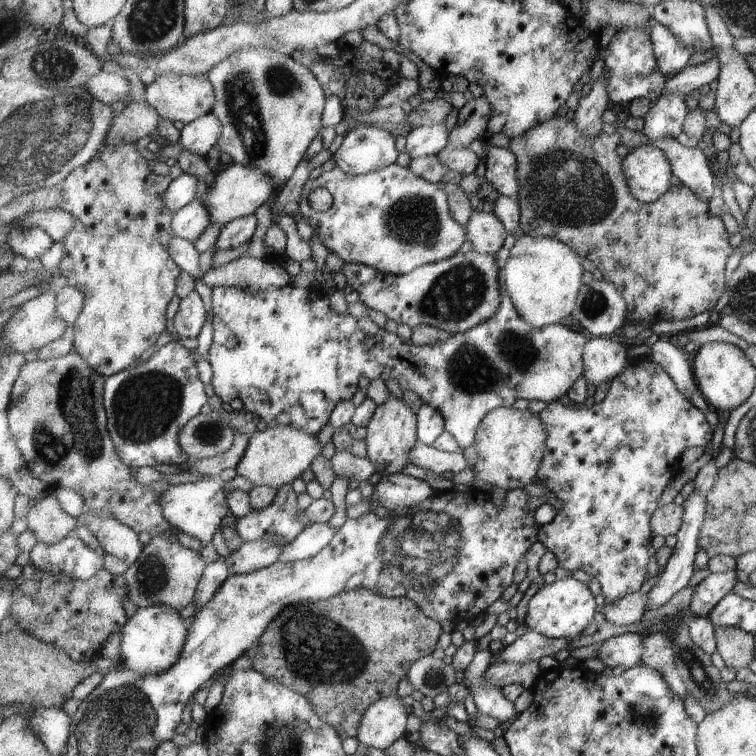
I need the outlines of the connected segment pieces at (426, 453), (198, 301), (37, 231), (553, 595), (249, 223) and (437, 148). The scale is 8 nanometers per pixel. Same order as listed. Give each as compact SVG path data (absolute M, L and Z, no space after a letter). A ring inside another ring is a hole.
M425 445L414 448L411 455L411 463L434 473L459 475L459 472L467 470L467 458L461 453L440 451L433 445Z
M197 292L189 294L181 299L177 316L173 319L174 329L178 339L197 339L207 322L207 308L203 304L203 298Z
M39 227L14 228L7 247L28 260L40 259L55 242Z
M571 577L543 585L527 604L525 624L533 631L548 638L561 639L581 636L583 630L597 616L595 595L589 590L588 585Z
M257 214L237 218L230 224L225 224L225 227L221 228L218 241L215 244L216 249L229 250L229 248L239 248L239 246L247 244L255 236L257 228L259 228Z
M444 122L415 127L406 136L408 142L405 152L410 155L411 160L438 156L441 150L445 150L450 144L449 136L449 130Z

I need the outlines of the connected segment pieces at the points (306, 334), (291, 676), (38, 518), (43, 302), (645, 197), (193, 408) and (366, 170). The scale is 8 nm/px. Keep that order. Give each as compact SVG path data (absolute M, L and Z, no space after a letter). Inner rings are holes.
M501 282L501 308L499 312L487 320L484 324L474 327L465 333L458 333L451 335L446 342L437 342L433 346L417 346L412 340L405 342L403 338L397 336L397 334L389 333L385 328L379 329L379 326L369 320L368 317L363 317L357 320L354 316L347 314L339 314L335 312L331 306L329 306L329 297L325 298L319 295L312 286L306 288L295 288L295 286L285 286L282 288L267 288L267 290L259 290L259 292L249 292L249 290L243 290L243 288L215 288L212 290L212 311L214 322L214 342L213 346L207 356L207 360L212 366L213 375L211 384L215 390L215 393L226 406L231 400L237 400L237 398L243 402L243 412L252 413L255 418L262 418L269 427L276 427L279 425L289 425L295 428L304 430L313 436L317 436L327 424L330 423L330 416L333 414L335 408L339 403L343 401L353 400L355 391L359 388L359 380L367 377L369 380L381 379L387 382L387 380L397 380L398 386L401 390L412 390L421 399L423 404L433 405L439 409L439 412L443 414L443 418L446 421L446 431L455 436L458 444L463 448L474 447L477 448L478 444L478 431L482 424L483 418L489 414L489 412L495 411L500 407L511 407L515 404L515 400L525 399L528 402L531 400L540 400L545 403L566 400L571 388L575 385L575 382L584 376L584 360L583 352L585 344L587 344L587 338L575 330L570 330L567 326L561 324L551 324L544 328L535 328L531 326L523 316L519 313L517 306L513 304L511 296L507 291L506 282Z
M361 587L323 600L323 604L299 604L287 608L287 612L283 612L283 616L279 616L279 620L275 620L275 624L271 624L271 628L267 628L247 651L247 656L256 671L265 672L268 678L275 678L283 682L283 686L305 694L315 706L314 711L345 740L358 735L363 715L373 703L397 696L399 683L411 665L435 652L441 634L443 626L440 622L428 617L409 597L387 598Z
M49 495L30 508L27 528L34 533L38 541L56 545L71 536L77 528L76 519L67 514L63 506Z
M44 293L15 310L13 316L4 326L2 340L7 344L7 348L5 348L7 352L11 350L11 352L27 354L27 352L33 352L33 350L42 351L44 347L47 347L47 344L65 336L69 326L62 316L59 316L56 295Z
M653 145L633 150L623 160L631 193L643 203L655 204L673 187L673 172L666 153Z
M178 339L169 342L154 352L148 360L140 362L136 367L109 377L104 384L104 405L109 419L108 429L115 441L119 456L125 464L135 468L143 466L157 466L157 464L176 464L185 466L191 461L181 444L183 427L193 420L201 408L209 402L209 395L205 392L205 384L199 378L197 370L197 352L189 350L179 344Z
M359 126L345 136L332 160L336 167L351 175L367 175L397 162L395 137L377 126Z

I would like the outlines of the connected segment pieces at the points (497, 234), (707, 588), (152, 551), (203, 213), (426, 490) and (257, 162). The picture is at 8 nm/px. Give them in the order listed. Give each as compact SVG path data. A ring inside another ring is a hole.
M475 211L469 224L466 225L467 239L472 243L472 248L481 254L495 255L505 244L508 231L503 222L494 213Z
M737 570L725 573L711 573L695 587L690 612L692 616L709 617L717 604L730 594L739 582Z
M167 534L156 535L144 546L139 560L123 574L128 586L128 598L137 609L165 605L178 611L183 610L194 602L207 565L199 552L181 546L178 541L171 542Z
M196 198L175 213L172 228L176 237L195 242L210 224L211 214L207 206Z
M407 474L383 476L375 485L373 498L392 513L406 509L431 498L437 490L427 482Z
M239 48L229 58L219 62L208 73L216 91L212 114L223 124L223 136L218 146L233 158L234 163L253 166L269 174L276 185L286 184L305 159L309 146L321 134L321 118L326 111L327 94L310 67L303 66L291 56L269 48Z

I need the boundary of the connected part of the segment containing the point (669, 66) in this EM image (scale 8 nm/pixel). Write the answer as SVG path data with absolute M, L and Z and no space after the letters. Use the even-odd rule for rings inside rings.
M654 22L651 30L654 54L658 58L659 69L665 76L673 77L690 65L695 54L695 46L679 42L675 32L665 24Z

